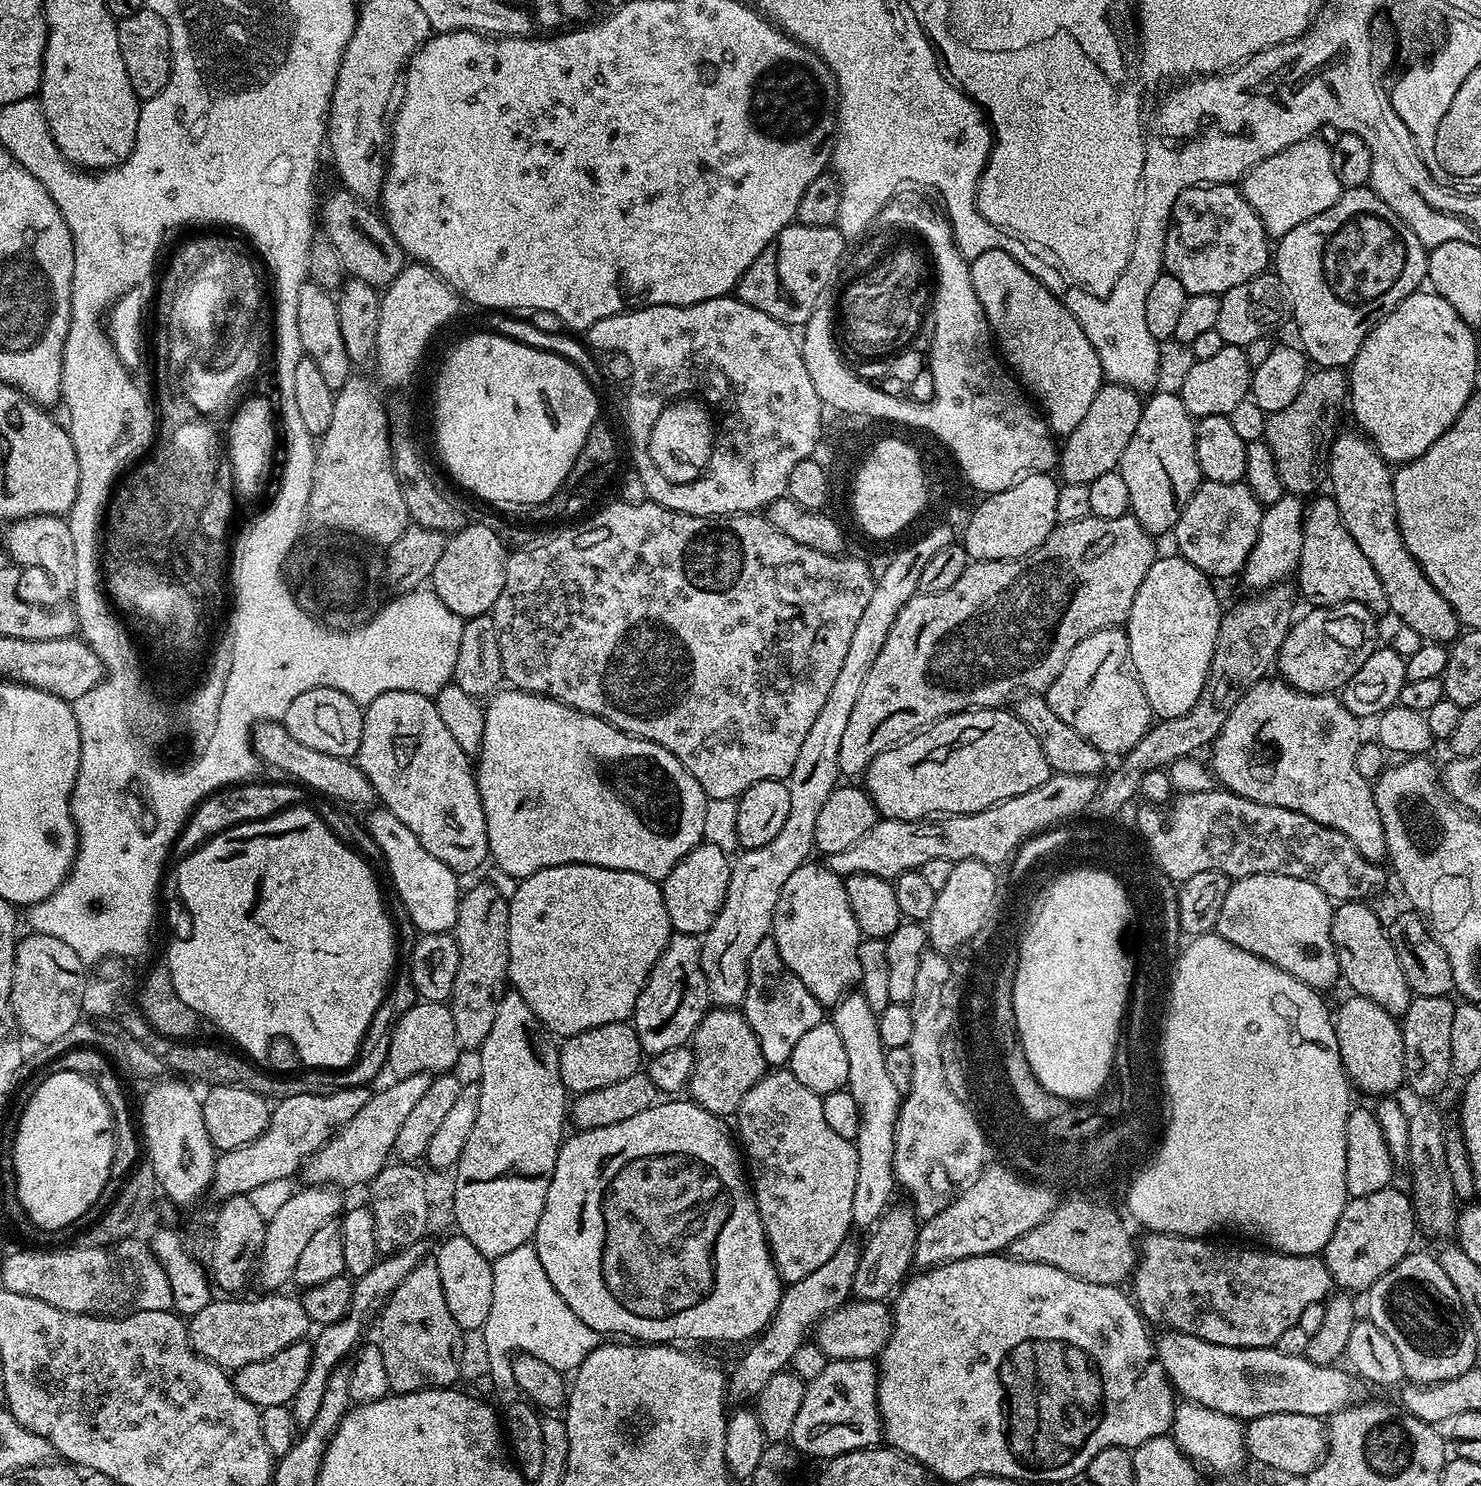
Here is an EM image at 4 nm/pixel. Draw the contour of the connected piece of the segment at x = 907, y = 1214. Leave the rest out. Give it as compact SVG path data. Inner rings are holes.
M893 1203L867 1233L868 1241L863 1241L858 1258L858 1270L854 1270L852 1279L852 1296L855 1299L887 1301L909 1275L914 1264L918 1217L907 1203L904 1204Z

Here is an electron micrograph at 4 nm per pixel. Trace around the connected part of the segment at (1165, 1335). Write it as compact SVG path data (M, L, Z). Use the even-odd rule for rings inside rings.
M1164 1330L1161 1331L1161 1333L1161 1336L1157 1335L1154 1340L1156 1345L1156 1357L1160 1359L1160 1365L1164 1368L1165 1374L1168 1375L1168 1382L1172 1385L1173 1389L1175 1389L1179 1395L1181 1392L1181 1394L1184 1395L1181 1397L1183 1397L1187 1403L1201 1404L1215 1412L1221 1412L1227 1416L1232 1416L1235 1420L1247 1422L1259 1416L1265 1416L1266 1414L1282 1414L1283 1412L1286 1414L1310 1414L1311 1416L1318 1416L1321 1418L1331 1418L1334 1413L1340 1412L1343 1408L1347 1408L1349 1404L1357 1399L1357 1377L1353 1375L1351 1371L1345 1370L1343 1367L1340 1369L1340 1366L1318 1366L1314 1362L1307 1360L1304 1355L1291 1356L1290 1354L1282 1354L1274 1346L1266 1348L1235 1348L1234 1346L1218 1346L1210 1342L1202 1342L1202 1338L1194 1338L1194 1334L1182 1334L1181 1332L1174 1332L1171 1330Z

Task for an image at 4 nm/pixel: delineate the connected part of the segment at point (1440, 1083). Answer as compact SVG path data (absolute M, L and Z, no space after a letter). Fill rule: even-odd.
M1413 995L1410 1006L1406 1006L1404 1015L1400 1020L1400 1029L1402 1030L1402 1046L1404 1047L1404 1083L1407 1091L1412 1091L1414 1095L1420 1096L1416 1098L1436 1098L1436 1095L1443 1090L1448 1084L1448 1079L1453 1079L1452 1059L1450 1058L1450 1029L1454 1022L1454 1010L1456 1004L1451 1001L1448 996L1417 996Z

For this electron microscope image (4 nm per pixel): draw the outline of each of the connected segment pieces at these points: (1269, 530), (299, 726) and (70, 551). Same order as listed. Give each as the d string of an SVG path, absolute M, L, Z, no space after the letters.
M1286 494L1278 502L1264 508L1262 526L1258 530L1258 542L1250 550L1248 560L1244 563L1242 579L1248 590L1271 588L1289 579L1288 575L1297 571L1302 554L1302 534L1304 533L1304 516L1306 504L1299 496Z
M315 688L306 690L306 694L298 694L298 698L290 702L290 710L286 710L282 723L288 733L302 742L302 746L310 746L310 750L318 750L322 754L352 758L362 742L364 713L361 705L342 694L342 690Z
M27 516L24 520L13 520L7 525L8 533L4 536L4 544L21 569L33 568L44 580L21 579L20 596L31 604L40 604L44 608L63 605L71 597L74 590L74 538L70 538L70 526L64 516Z

